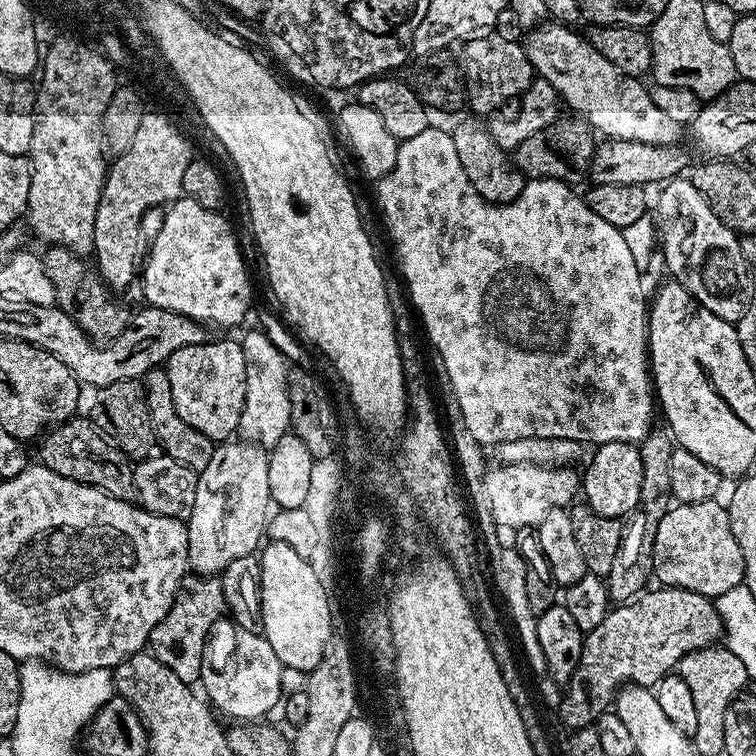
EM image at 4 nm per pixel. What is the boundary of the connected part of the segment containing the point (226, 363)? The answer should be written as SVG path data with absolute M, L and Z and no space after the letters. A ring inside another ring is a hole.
M212 338L206 344L182 346L182 350L170 354L166 371L174 394L174 410L178 410L182 422L202 430L213 442L224 442L237 435L246 390L246 358L239 339Z

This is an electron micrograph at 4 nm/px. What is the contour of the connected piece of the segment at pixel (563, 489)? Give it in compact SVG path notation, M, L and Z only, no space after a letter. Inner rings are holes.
M500 464L496 469L488 470L484 476L484 486L494 520L504 530L539 526L550 510L573 503L572 495L578 492L578 476L572 471L568 466L547 464Z

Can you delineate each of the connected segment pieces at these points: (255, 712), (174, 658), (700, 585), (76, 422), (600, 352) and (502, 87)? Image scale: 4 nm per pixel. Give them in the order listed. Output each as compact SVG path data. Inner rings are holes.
M237 631L236 645L228 656L221 672L205 671L202 676L202 685L208 691L207 699L217 713L225 712L236 722L256 722L272 707L279 705L282 700L280 691L284 688L286 669L280 663L278 654L274 654L274 646L264 635L255 632Z
M199 574L185 575L166 618L162 618L162 622L158 622L158 626L152 631L152 655L158 658L158 662L170 666L170 670L174 670L174 674L178 674L182 682L195 685L201 679L202 669L205 667L204 660L200 657L204 639L207 638L208 631L219 622L220 615L223 617L225 612L224 591L219 578Z
M716 498L669 507L662 522L658 522L658 534L654 534L652 570L661 585L685 588L709 598L743 584L742 550L738 546L738 538L734 538L734 530L730 530L727 507Z
M73 418L55 425L39 441L39 444L41 443L39 463L54 470L54 474L62 474L62 478L70 478L74 482L101 488L103 492L119 500L132 500L135 497L136 488L132 485L133 465L128 457L108 439L101 429L96 427L91 419L80 419Z
M430 126L415 138L399 141L399 146L398 156L394 158L394 170L390 170L390 174L383 176L375 185L376 200L384 211L384 224L396 247L400 272L408 283L412 304L428 331L428 340L433 344L431 347L445 363L445 374L450 376L466 426L477 442L483 446L495 446L502 442L514 442L518 438L566 438L579 440L584 446L599 446L615 440L627 444L643 440L653 431L652 411L657 411L658 404L654 399L646 343L646 296L644 300L644 284L640 281L642 270L626 247L623 231L598 218L598 214L586 206L583 195L575 196L563 180L528 180L522 194L518 194L514 202L486 202L478 190L470 186L470 178L466 178L466 170L462 170L462 162L458 162L458 150L454 150L451 131L444 129L443 132L436 126Z
M480 34L475 38L469 39L463 45L464 64L462 71L464 73L464 87L466 89L466 104L470 109L476 112L488 112L487 114L496 114L501 111L500 108L508 99L518 98L530 86L534 78L532 64L528 61L528 53L523 43L515 44L512 40L507 40L504 36L488 36L492 34Z

